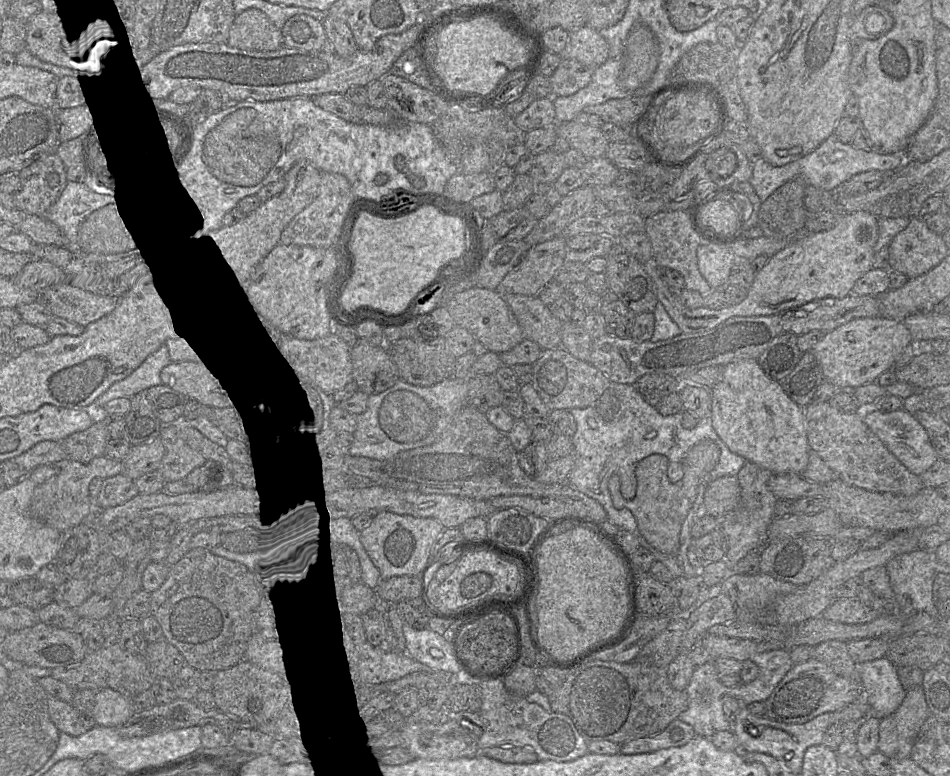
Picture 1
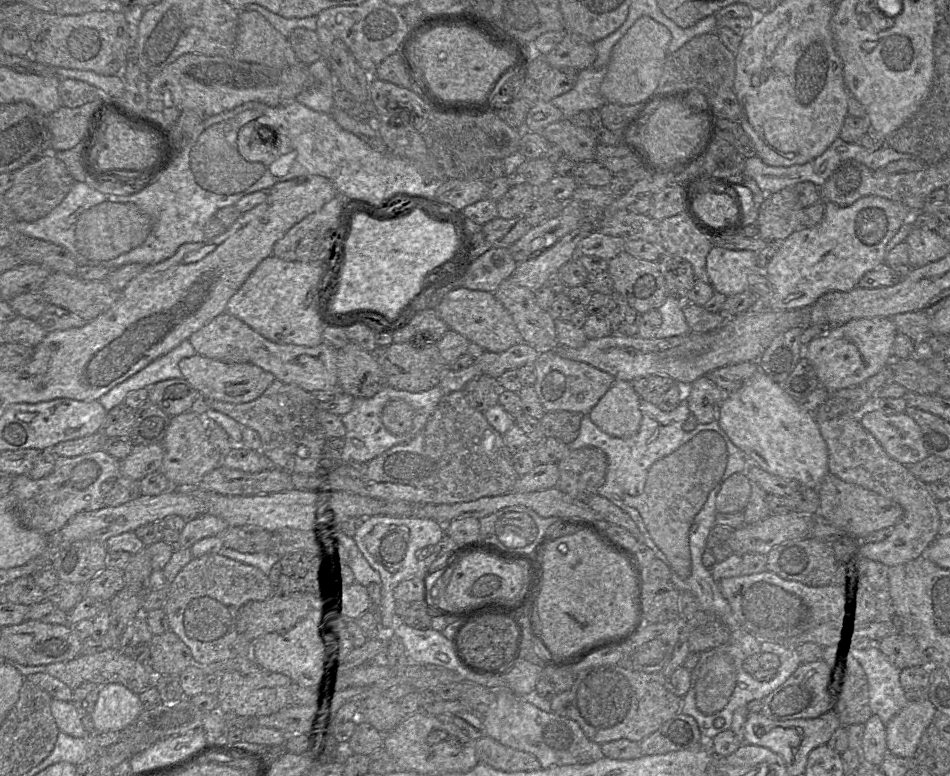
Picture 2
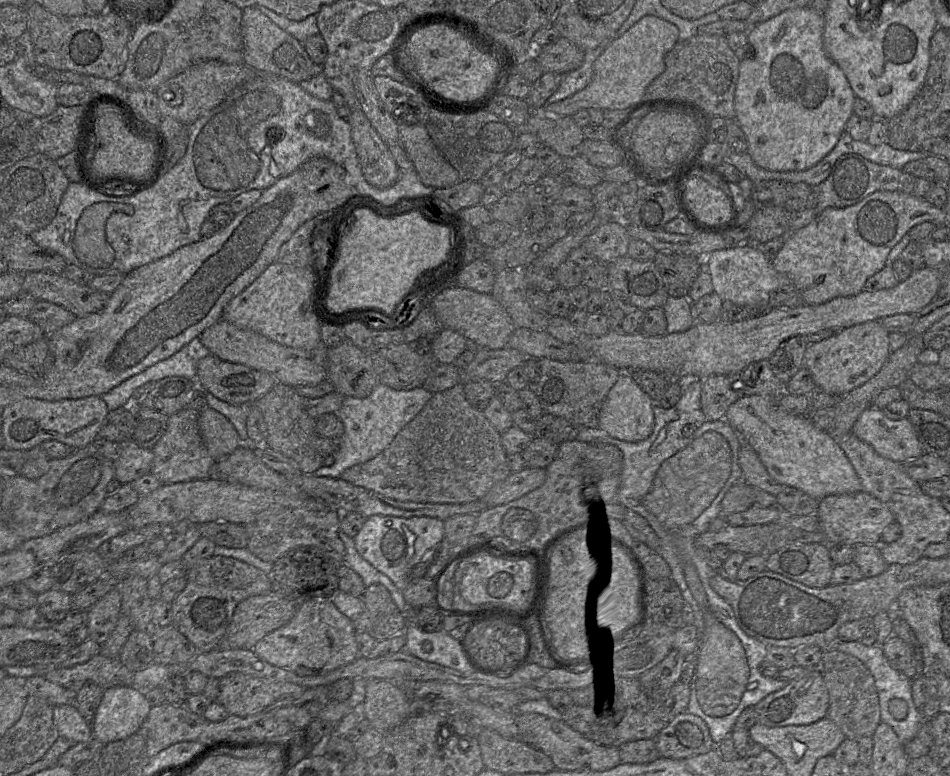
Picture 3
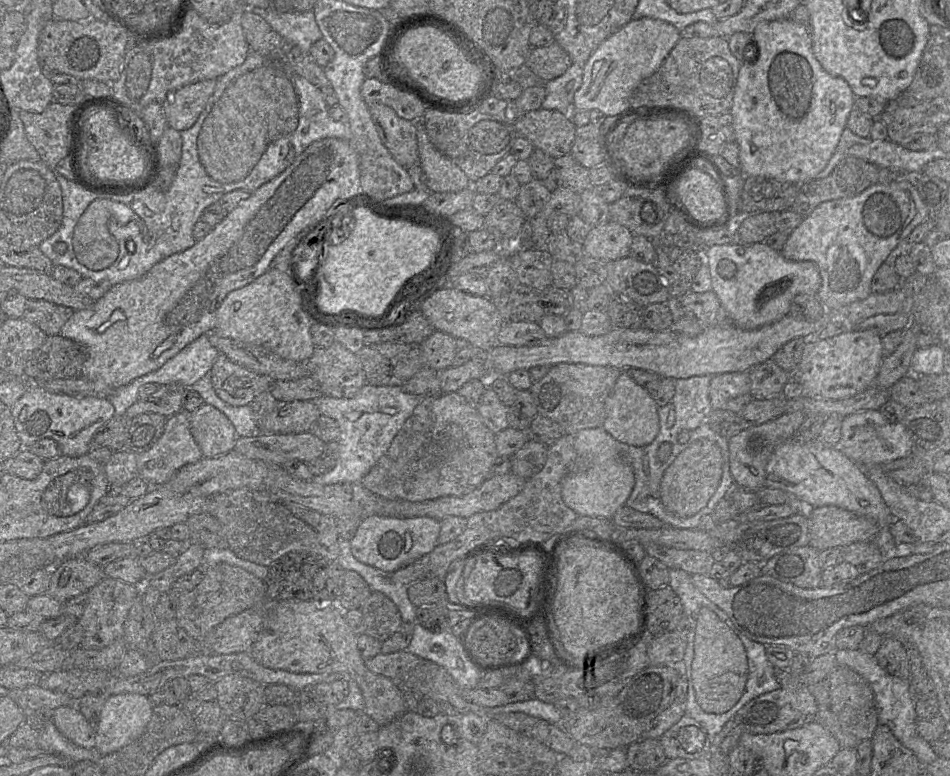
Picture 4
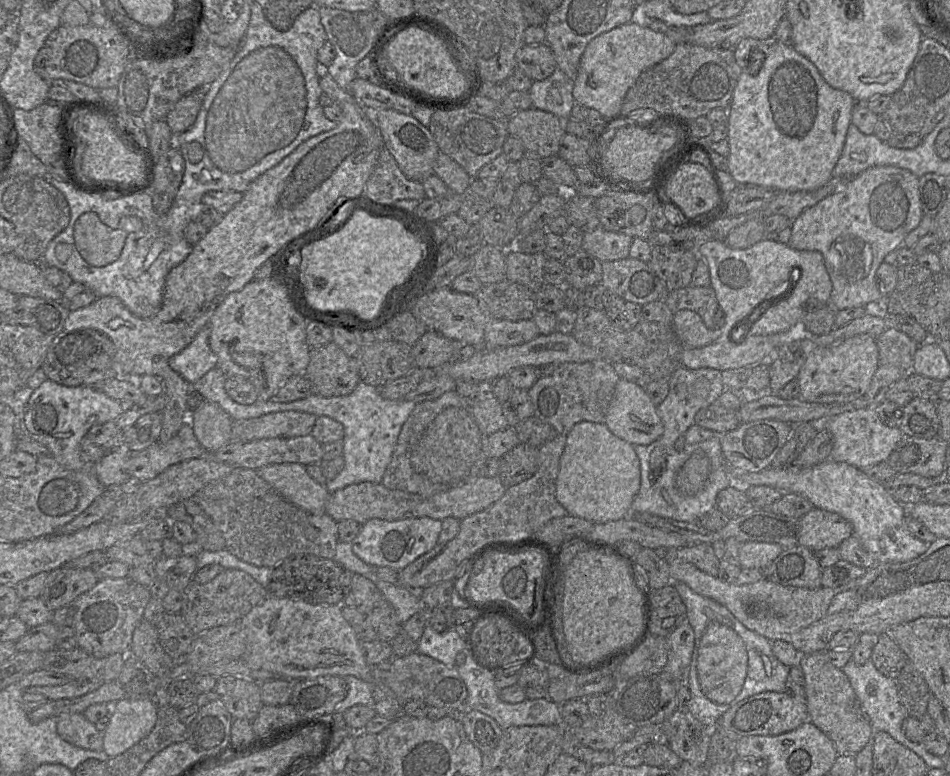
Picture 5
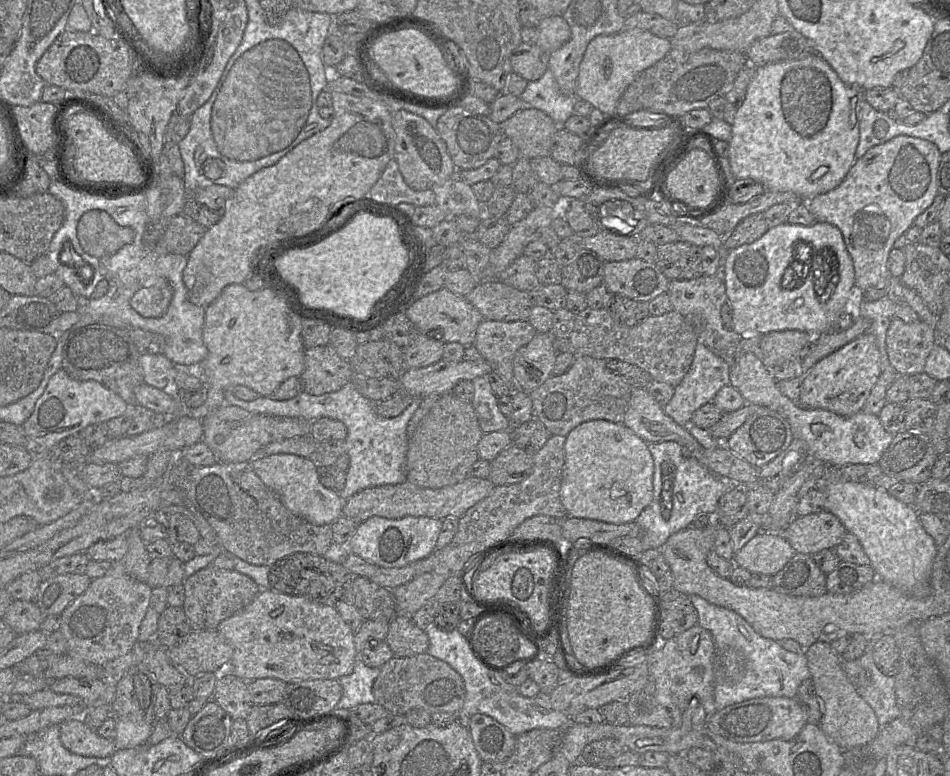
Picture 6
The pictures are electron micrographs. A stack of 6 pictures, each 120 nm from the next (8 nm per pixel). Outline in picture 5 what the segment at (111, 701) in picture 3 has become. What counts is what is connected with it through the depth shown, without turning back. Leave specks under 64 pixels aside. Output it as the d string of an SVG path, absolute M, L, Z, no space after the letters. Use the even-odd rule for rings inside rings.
M126 698L110 707L109 722L103 733L103 751L108 757L116 757L147 737L157 721L158 710L150 698Z

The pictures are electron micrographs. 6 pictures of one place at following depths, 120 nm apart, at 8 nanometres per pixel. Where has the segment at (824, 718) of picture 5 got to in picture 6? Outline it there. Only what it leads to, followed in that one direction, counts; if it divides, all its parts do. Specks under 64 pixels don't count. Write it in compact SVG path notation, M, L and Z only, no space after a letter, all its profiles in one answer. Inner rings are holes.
M817 642L804 650L814 694L823 702L820 729L842 750L871 742L878 734L880 725L872 707L860 696L842 667L842 659L830 643Z

